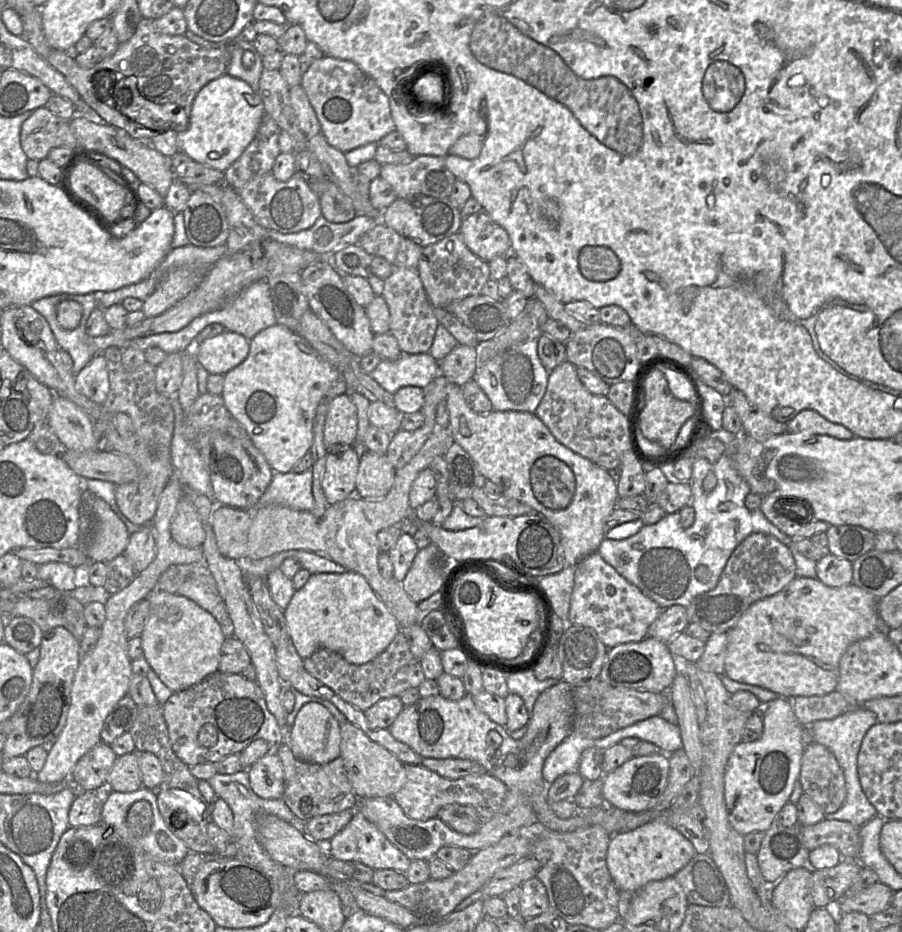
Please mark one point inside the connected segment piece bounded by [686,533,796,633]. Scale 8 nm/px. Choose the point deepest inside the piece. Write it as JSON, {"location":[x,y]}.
{"location":[760,566]}

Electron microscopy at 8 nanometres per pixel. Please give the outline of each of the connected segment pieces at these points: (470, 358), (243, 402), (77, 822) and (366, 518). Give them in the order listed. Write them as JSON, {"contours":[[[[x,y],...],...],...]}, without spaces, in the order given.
{"contours":[[[[458,344],[439,361],[439,369],[448,383],[461,387],[473,379],[476,370],[476,347]]],[[[276,323],[250,340],[247,358],[225,374],[221,396],[228,411],[245,427],[251,441],[262,452],[273,471],[288,473],[310,451],[317,408],[339,377],[338,370],[320,356],[301,335]]],[[[78,791],[68,814],[70,827],[94,825],[100,822],[106,791]]],[[[450,426],[435,427],[419,452],[404,467],[397,469],[392,488],[388,494],[381,500],[365,500],[356,495],[351,496],[343,501],[329,505],[325,514],[318,518],[311,511],[294,510],[289,507],[279,505],[268,505],[257,509],[252,514],[252,523],[249,528],[246,557],[257,560],[266,558],[275,553],[288,550],[305,550],[326,557],[342,566],[348,571],[354,571],[361,574],[368,581],[373,591],[385,603],[388,609],[396,618],[400,629],[410,627],[420,623],[421,614],[418,603],[415,603],[405,592],[402,584],[395,579],[383,578],[377,568],[380,546],[378,533],[392,525],[401,525],[413,516],[410,507],[409,495],[413,482],[418,474],[429,467],[431,462],[438,456],[444,456],[451,445],[454,443]]]]}

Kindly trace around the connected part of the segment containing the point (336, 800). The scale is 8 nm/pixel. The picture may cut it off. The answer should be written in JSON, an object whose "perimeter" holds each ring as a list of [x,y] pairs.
{"perimeter":[[[287,741],[272,752],[280,758],[283,766],[283,800],[301,823],[316,816],[357,808],[359,798],[354,793],[341,756],[323,765],[303,762],[295,758]]]}

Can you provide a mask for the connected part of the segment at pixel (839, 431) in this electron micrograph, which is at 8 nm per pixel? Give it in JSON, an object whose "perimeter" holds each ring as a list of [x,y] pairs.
{"perimeter":[[[812,409],[800,411],[786,423],[786,433],[811,433],[850,440],[855,435],[844,425],[833,423]]]}

